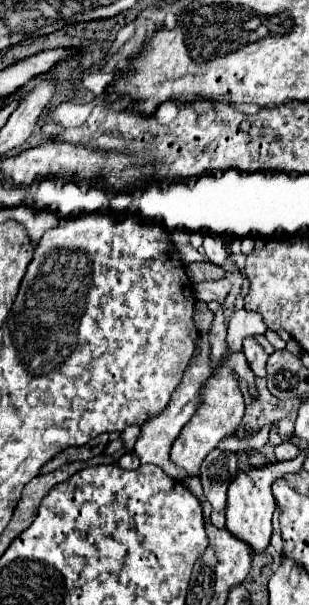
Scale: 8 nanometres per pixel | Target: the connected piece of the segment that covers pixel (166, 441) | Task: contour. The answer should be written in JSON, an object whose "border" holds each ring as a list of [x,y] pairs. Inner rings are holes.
{"border":[[[201,333],[199,339],[197,339],[197,345],[195,345],[195,355],[191,357],[189,361],[189,367],[185,369],[185,375],[183,375],[183,381],[181,385],[177,387],[177,391],[171,395],[171,401],[169,405],[165,407],[165,411],[161,415],[157,415],[157,419],[149,419],[149,423],[145,423],[145,427],[141,427],[141,435],[135,443],[135,449],[133,453],[141,459],[141,463],[151,463],[151,465],[157,465],[161,467],[169,477],[173,479],[185,479],[189,477],[189,473],[181,471],[181,467],[177,467],[171,459],[169,459],[169,449],[173,445],[173,441],[177,439],[177,435],[181,433],[183,425],[193,417],[193,411],[197,411],[199,403],[201,403],[201,395],[199,395],[199,389],[205,381],[205,377],[211,375],[211,367],[209,367],[209,335],[207,333]]]}

